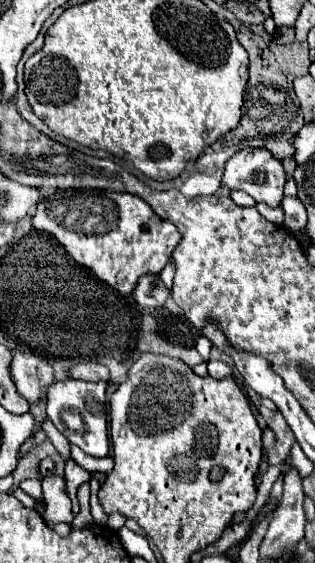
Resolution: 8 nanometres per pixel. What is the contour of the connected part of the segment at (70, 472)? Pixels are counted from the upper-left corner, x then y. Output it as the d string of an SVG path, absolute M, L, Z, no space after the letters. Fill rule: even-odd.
M69 459L67 465L65 465L65 489L67 489L69 499L73 501L73 515L79 513L77 489L79 489L79 485L85 483L85 481L89 481L89 473L87 473L83 467L79 467L73 459Z

